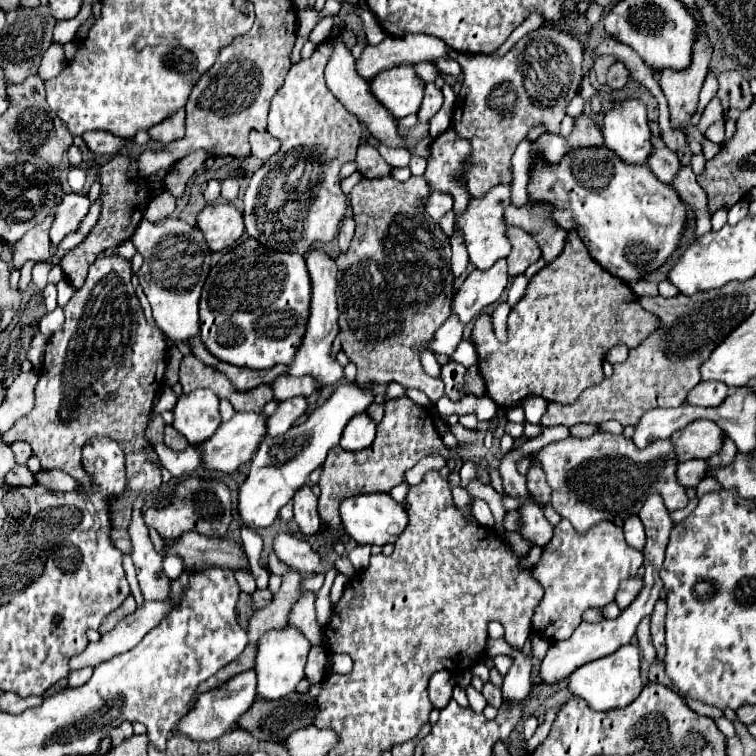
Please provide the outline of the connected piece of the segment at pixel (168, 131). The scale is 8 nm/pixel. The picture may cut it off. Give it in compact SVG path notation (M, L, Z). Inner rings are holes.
M180 108L178 112L168 116L166 120L158 122L156 126L152 126L148 130L150 138L156 144L170 144L174 140L180 140L184 136L184 118L186 118L186 112L184 112L184 108Z

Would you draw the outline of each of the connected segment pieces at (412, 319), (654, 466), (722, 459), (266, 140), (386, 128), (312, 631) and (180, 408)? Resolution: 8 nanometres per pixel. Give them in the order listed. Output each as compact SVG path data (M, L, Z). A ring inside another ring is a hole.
M390 176L360 180L350 192L350 204L354 212L356 232L346 254L336 258L338 266L338 326L342 348L348 358L358 366L358 384L388 384L398 382L404 388L412 386L422 390L432 404L444 396L444 382L428 376L422 370L416 350L426 348L424 344L432 338L438 326L450 314L452 300L452 270L450 270L450 238L438 228L438 222L430 220L424 212L422 198L430 194L430 188L424 178L410 176L406 182L398 182Z
M592 434L588 438L566 438L544 446L536 460L542 464L552 488L550 504L570 520L578 532L586 532L600 520L628 518L640 512L650 494L660 494L668 512L682 510L688 504L686 490L676 484L674 468L678 466L670 440L654 442L638 450L634 442L614 434Z
M724 434L724 442L722 442L720 452L718 452L716 456L710 456L706 462L708 462L710 466L726 466L730 460L734 460L736 450L738 450L738 448L736 448L734 440L732 440L730 436L726 436L726 434Z
M252 132L250 134L250 146L252 146L252 154L262 158L262 160L268 160L270 156L274 156L280 150L280 142L274 140L268 132L264 132L264 134Z
M334 26L332 28L332 54L330 54L330 60L326 64L326 70L324 70L324 78L326 78L326 84L328 88L332 90L332 94L342 102L342 106L354 114L360 122L366 124L368 132L380 142L380 144L388 144L388 146L394 146L394 148L406 148L412 156L420 156L420 158L430 158L430 146L432 146L432 138L422 138L420 142L416 144L410 144L400 132L398 132L398 124L396 124L396 118L372 96L370 88L368 88L368 82L362 80L356 72L354 72L354 58L350 54L350 48L344 44L342 40L342 34L344 34L344 28L342 26Z
M302 596L302 600L298 600L290 612L290 620L288 620L290 628L300 630L312 644L316 646L326 646L326 636L322 632L322 628L316 622L316 612L314 612L314 598L310 596Z
M206 388L182 394L174 408L172 426L190 444L200 444L202 440L208 440L220 426L218 396Z

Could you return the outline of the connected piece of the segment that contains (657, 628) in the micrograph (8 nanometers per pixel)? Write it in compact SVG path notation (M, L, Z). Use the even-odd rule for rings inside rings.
M658 600L654 614L652 614L652 642L656 648L656 660L662 662L666 654L666 642L664 642L664 618L666 618L666 602Z

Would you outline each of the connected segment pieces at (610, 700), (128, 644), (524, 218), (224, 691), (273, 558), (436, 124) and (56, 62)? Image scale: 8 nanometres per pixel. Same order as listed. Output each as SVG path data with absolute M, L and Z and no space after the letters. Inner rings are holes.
M622 646L618 648L618 652L592 660L580 668L576 668L570 676L568 676L568 690L586 700L594 710L614 710L614 708L622 708L630 702L636 700L636 696L642 692L642 678L638 672L638 664L640 664L640 650L638 646Z
M146 602L134 614L122 618L114 630L102 634L100 642L88 644L86 650L76 654L70 660L70 668L80 670L84 666L98 666L100 662L132 650L138 640L142 640L152 628L156 628L174 608L178 608L178 602Z
M526 204L522 208L506 208L506 224L526 228L534 240L540 244L546 262L552 262L564 248L566 232L550 222L550 206L546 204Z
M254 670L240 672L240 674L232 676L230 680L226 680L224 684L220 684L218 688L200 694L198 704L194 706L194 710L190 710L180 720L176 732L184 732L192 740L216 740L218 736L222 736L222 732L226 732L232 726L236 726L238 718L252 706L254 696L256 696L256 676L254 676Z
M271 552L268 556L268 570L272 574L277 574L281 576L287 574L288 572L294 571L288 565L284 564L283 562L280 562L274 552Z
M444 84L442 94L444 94L444 104L436 112L436 116L432 116L432 120L430 120L430 136L432 138L436 138L448 130L450 120L452 120L452 112L454 112L454 92L448 84Z
M52 44L46 54L44 60L38 68L38 76L42 80L50 80L54 76L58 76L58 72L62 72L62 68L66 68L66 56L64 56L64 48L58 44Z

